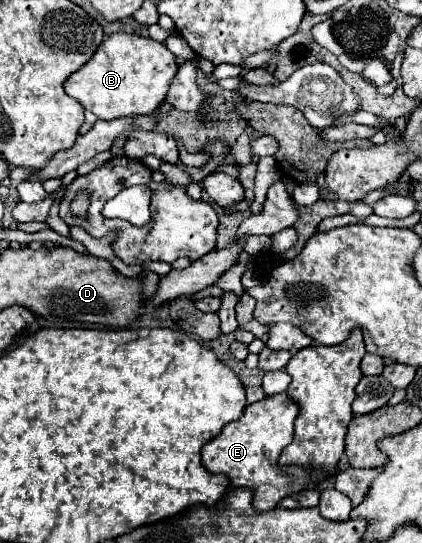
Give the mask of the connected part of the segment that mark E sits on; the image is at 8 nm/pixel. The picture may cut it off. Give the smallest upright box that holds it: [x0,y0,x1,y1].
[201,393,323,511]

